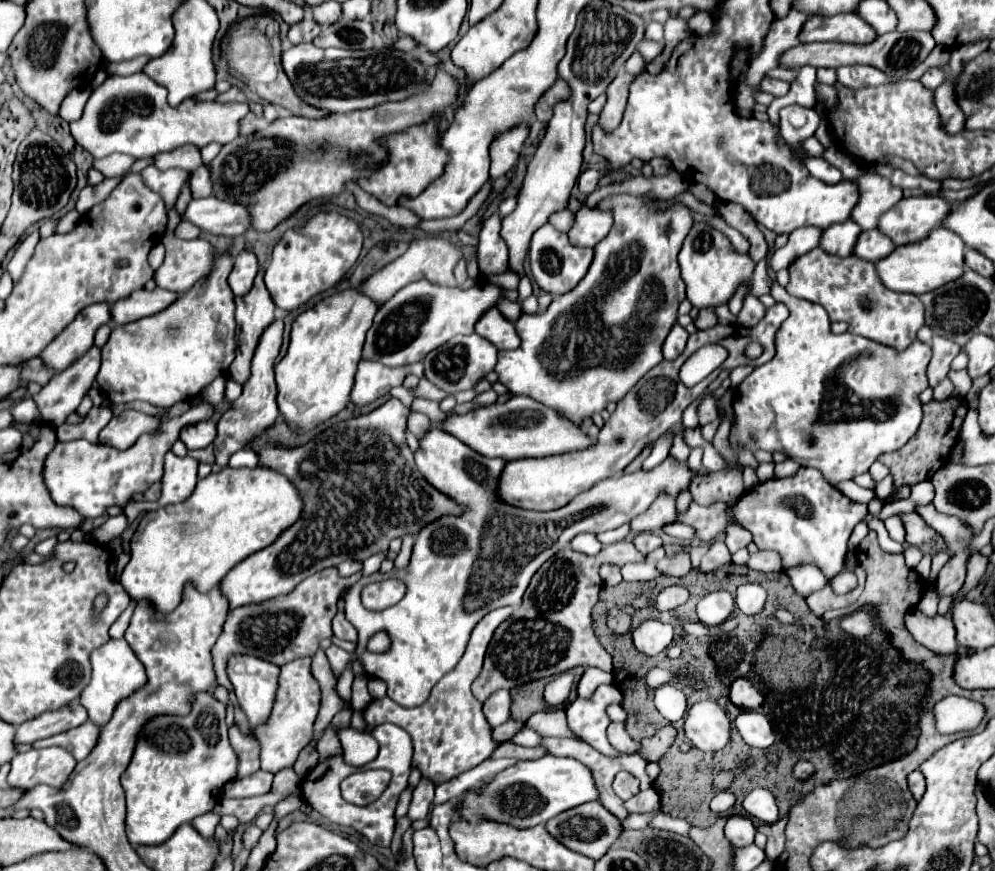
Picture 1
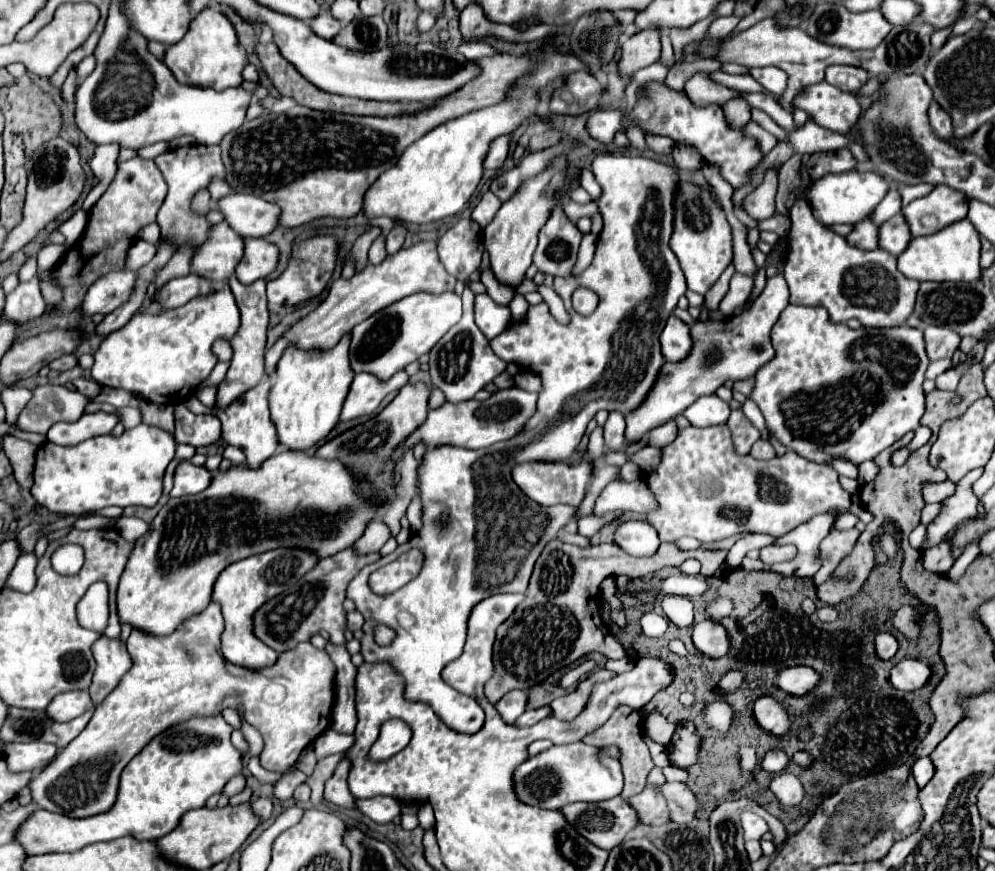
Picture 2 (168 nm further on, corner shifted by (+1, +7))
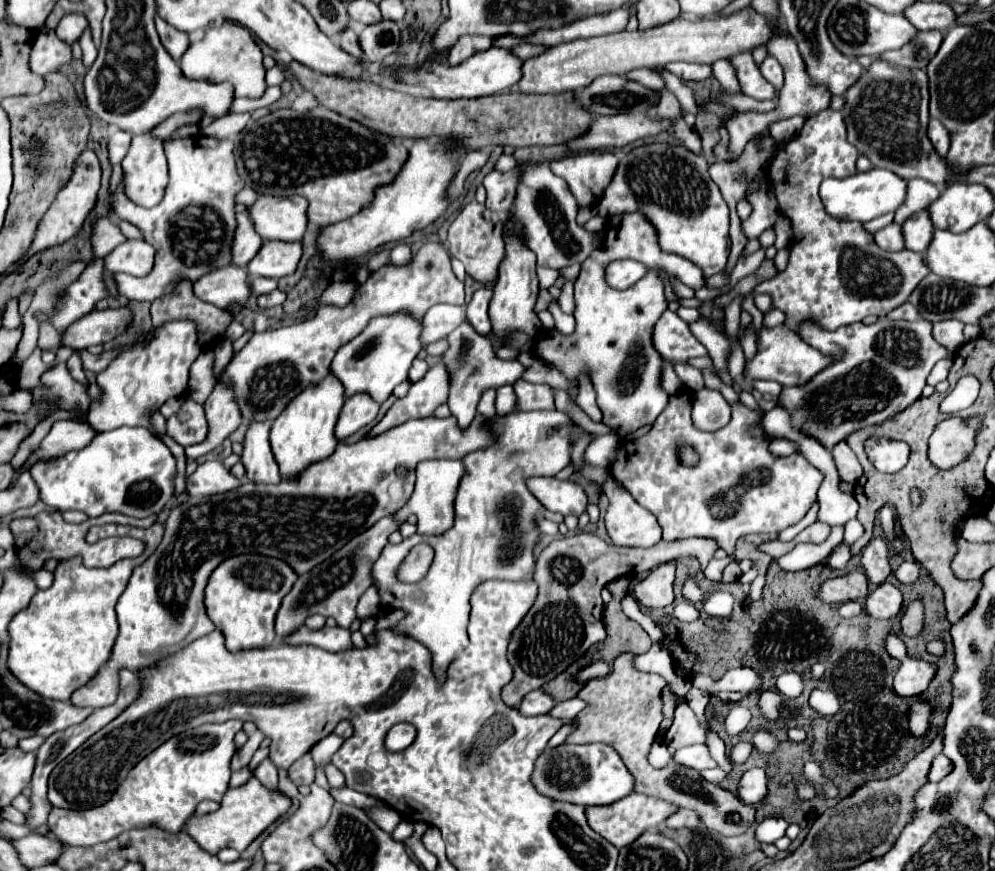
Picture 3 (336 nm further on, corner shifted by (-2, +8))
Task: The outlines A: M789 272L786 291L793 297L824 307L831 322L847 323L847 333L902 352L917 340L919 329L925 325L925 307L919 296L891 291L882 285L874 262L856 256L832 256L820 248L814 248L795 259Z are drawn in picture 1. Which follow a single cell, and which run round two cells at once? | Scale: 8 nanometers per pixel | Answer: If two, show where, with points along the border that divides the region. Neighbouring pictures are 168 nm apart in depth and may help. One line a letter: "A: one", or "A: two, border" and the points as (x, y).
A: one

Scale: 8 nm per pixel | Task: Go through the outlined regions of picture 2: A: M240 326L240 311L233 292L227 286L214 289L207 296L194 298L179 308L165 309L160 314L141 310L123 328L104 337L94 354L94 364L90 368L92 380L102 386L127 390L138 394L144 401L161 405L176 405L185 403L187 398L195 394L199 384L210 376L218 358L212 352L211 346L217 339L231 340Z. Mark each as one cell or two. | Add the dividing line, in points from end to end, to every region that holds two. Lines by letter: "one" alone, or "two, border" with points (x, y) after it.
A: one

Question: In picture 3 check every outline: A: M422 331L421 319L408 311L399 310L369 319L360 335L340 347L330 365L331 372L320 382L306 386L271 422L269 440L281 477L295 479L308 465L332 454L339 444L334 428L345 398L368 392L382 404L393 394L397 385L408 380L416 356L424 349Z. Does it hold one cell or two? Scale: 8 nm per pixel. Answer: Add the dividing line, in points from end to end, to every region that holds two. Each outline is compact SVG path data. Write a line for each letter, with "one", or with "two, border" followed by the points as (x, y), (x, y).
A: two, border (331, 371), (344, 387), (345, 397)

